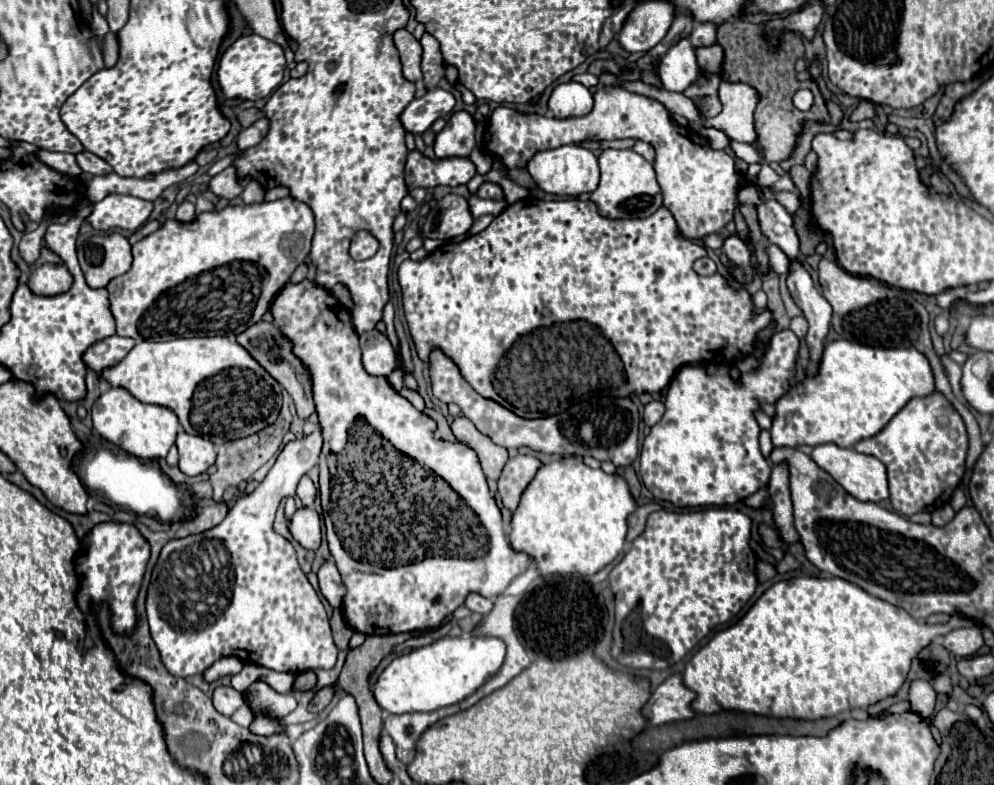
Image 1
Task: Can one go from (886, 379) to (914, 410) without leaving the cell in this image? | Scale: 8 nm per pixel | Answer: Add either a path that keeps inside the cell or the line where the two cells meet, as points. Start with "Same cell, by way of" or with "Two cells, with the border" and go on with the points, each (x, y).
Two cells, with the border (854, 447), (860, 440), (878, 434), (912, 398), (928, 396), (928, 394), (935, 392), (936, 389)

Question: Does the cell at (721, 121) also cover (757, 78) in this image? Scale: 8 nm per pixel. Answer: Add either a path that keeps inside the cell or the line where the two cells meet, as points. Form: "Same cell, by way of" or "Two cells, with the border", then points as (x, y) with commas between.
Two cells, with the border (722, 80), (727, 83), (747, 84), (755, 88), (758, 93), (758, 105), (753, 117), (758, 139), (755, 141), (754, 146)

